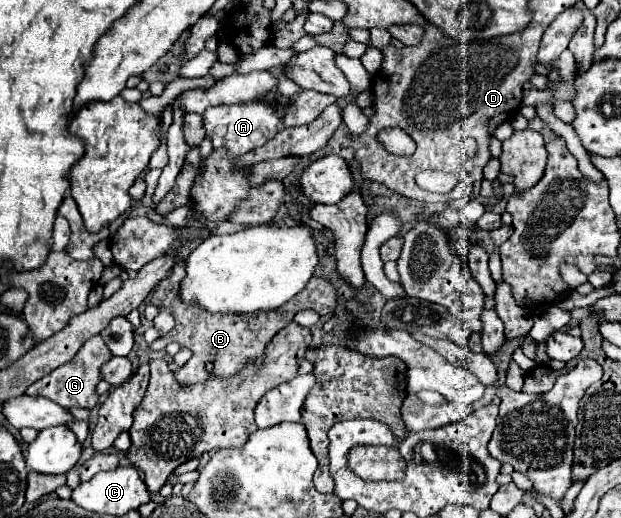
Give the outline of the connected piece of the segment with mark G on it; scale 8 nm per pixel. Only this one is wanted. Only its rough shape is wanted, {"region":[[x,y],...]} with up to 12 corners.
{"region":[[93,335],[71,363],[27,387],[57,405],[93,409],[111,353]]}

